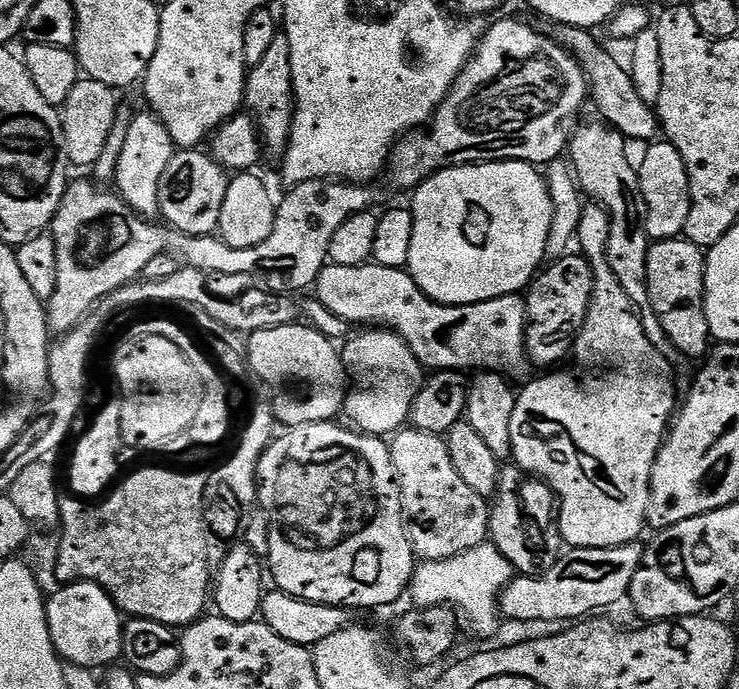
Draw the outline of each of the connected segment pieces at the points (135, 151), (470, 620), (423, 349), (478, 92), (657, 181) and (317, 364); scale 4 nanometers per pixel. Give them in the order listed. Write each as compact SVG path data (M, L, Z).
M144 110L133 118L130 130L127 131L126 146L122 149L122 156L118 160L115 191L131 206L136 213L145 218L160 216L158 206L158 182L166 166L170 166L170 158L174 155L174 145L170 138L170 130L152 115L151 111Z
M485 542L466 550L454 558L425 560L417 563L412 574L410 597L418 608L443 608L445 606L465 612L462 620L476 636L492 636L502 625L500 593L514 579L511 562L496 548L495 544Z
M369 262L362 264L358 268L351 268L350 266L338 266L337 264L329 263L320 272L320 277L316 280L314 285L315 299L320 300L322 306L326 310L332 312L340 319L347 320L352 326L357 324L364 324L360 326L375 326L380 330L387 330L395 332L400 336L402 342L406 344L408 349L411 350L412 356L416 359L417 365L428 367L428 370L451 370L457 374L463 373L463 368L476 368L477 373L480 374L508 374L506 372L512 372L520 364L520 359L525 359L526 353L524 350L524 326L526 323L526 312L523 307L511 308L507 299L503 300L487 300L486 302L478 302L477 304L467 304L466 306L450 306L449 304L433 304L429 300L427 294L420 289L414 282L414 278L402 268L387 268L381 264L375 262Z
M500 20L488 33L479 37L475 52L466 61L464 68L458 74L456 81L453 82L452 88L447 96L437 108L435 117L431 121L429 132L421 131L419 134L408 134L397 143L394 151L390 156L390 172L392 168L392 180L396 184L401 184L407 190L419 188L421 182L433 176L436 172L441 172L443 168L454 168L457 164L489 164L495 160L525 160L528 164L545 166L551 160L556 160L560 155L565 155L570 141L577 131L578 123L576 119L580 116L580 111L584 108L584 103L589 103L590 93L588 90L588 80L584 77L584 71L575 56L566 51L563 44L551 35L543 36L536 28L531 28L528 24L523 24L520 20Z
M652 142L647 145L648 148L638 160L638 171L640 174L640 185L642 186L642 198L646 202L646 230L648 231L649 241L674 240L684 236L684 227L688 225L690 218L690 182L686 174L686 166L682 162L682 154L671 142Z
M293 322L263 328L251 333L247 340L247 367L264 387L270 411L281 425L332 422L341 415L342 356L337 345L318 329L304 322Z

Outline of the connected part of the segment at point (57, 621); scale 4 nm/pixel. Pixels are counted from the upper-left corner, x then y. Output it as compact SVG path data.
M83 582L66 584L57 589L57 592L53 596L49 595L46 600L48 629L52 644L56 648L56 655L60 657L61 661L91 670L99 670L98 668L104 667L107 669L109 666L115 665L122 656L122 634L125 621L122 619L120 609L106 594L106 590L102 590L97 584Z

